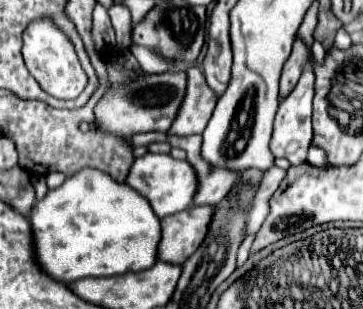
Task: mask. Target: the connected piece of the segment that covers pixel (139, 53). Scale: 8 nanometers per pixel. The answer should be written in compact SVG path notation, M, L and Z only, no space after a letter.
M134 46L130 52L138 58L142 70L146 70L146 72L150 72L150 74L152 74L152 72L170 70L170 64L172 64L172 62L162 60L162 56L158 56L158 52L152 52L152 50L148 50L148 48L138 48L138 46Z

